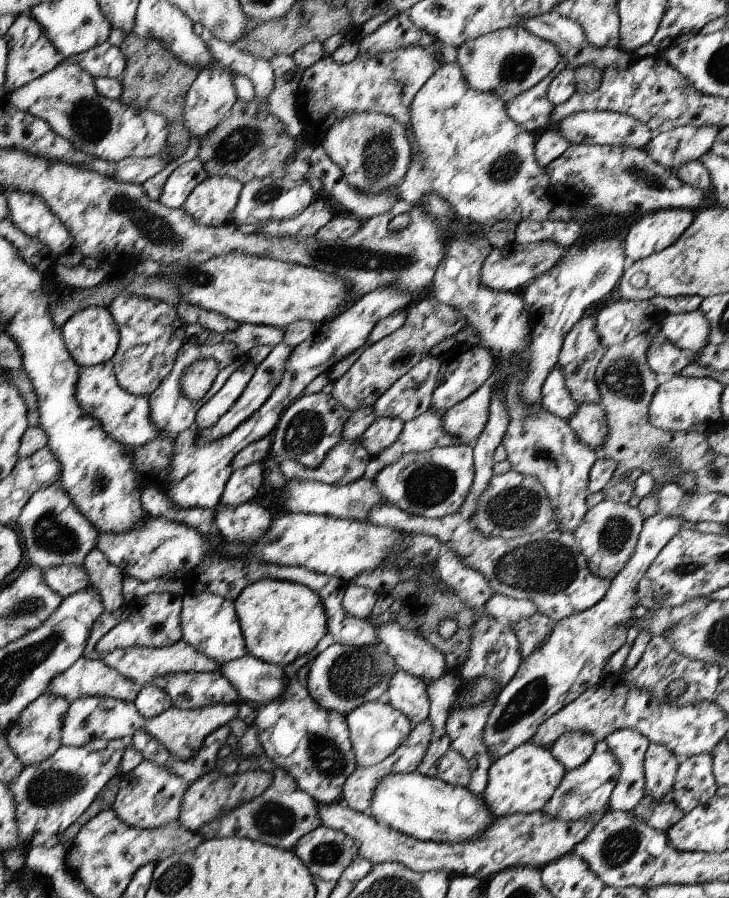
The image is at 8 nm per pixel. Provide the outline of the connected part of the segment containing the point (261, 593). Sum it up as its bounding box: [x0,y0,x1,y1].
[234,578,328,668]

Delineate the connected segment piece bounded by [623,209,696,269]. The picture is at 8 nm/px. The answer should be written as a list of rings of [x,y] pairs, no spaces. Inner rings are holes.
[[[666,209],[637,218],[623,239],[625,268],[672,246],[692,224],[695,215],[688,209]]]

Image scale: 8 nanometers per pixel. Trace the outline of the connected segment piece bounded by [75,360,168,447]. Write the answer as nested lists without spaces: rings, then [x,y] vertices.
[[[111,360],[91,367],[80,367],[75,397],[83,412],[101,422],[106,434],[124,447],[142,446],[154,437],[168,435],[158,431],[151,421],[148,397],[132,394],[119,385]]]

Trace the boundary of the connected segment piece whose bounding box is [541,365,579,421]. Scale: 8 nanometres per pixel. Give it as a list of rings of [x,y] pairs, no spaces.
[[[559,365],[546,377],[541,391],[542,406],[554,416],[568,421],[576,414],[579,406],[566,388],[565,378]]]

